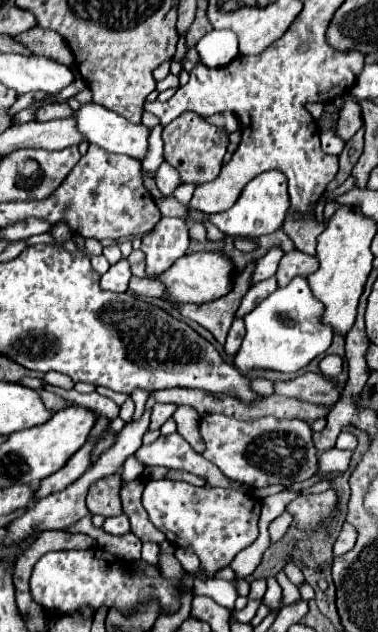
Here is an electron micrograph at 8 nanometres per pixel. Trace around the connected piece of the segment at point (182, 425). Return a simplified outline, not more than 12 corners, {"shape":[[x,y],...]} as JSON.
{"shape":[[179,406],[175,416],[177,432],[203,454],[199,436],[201,416],[189,406]]}

